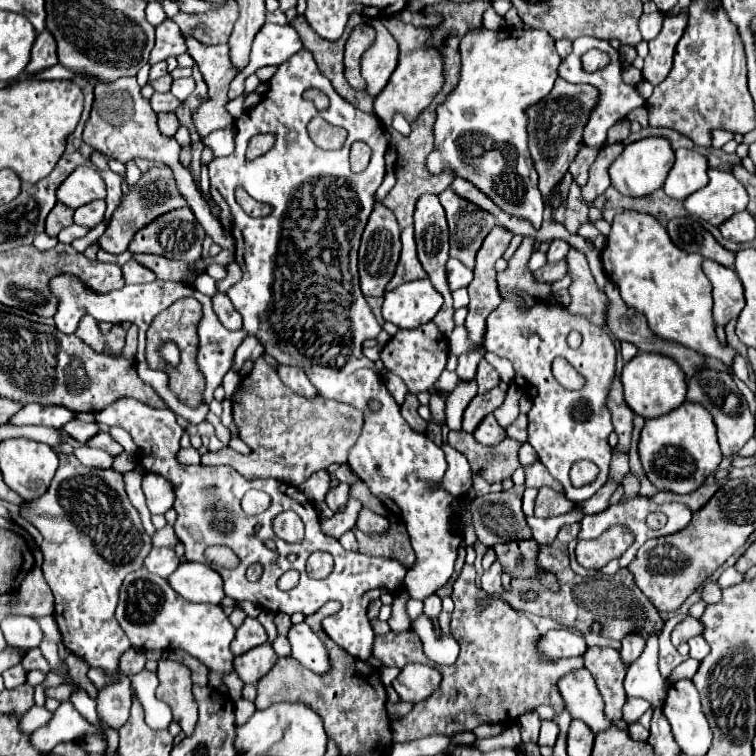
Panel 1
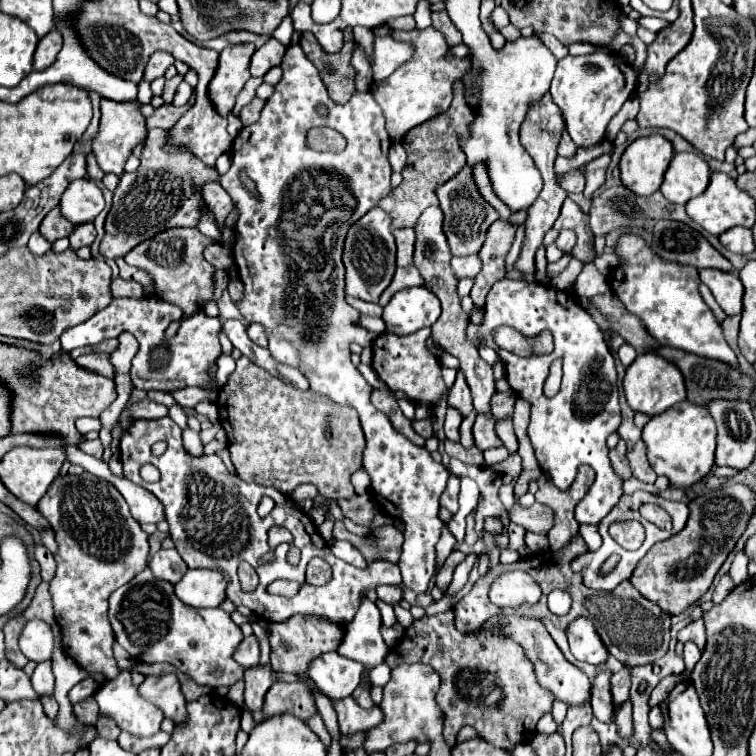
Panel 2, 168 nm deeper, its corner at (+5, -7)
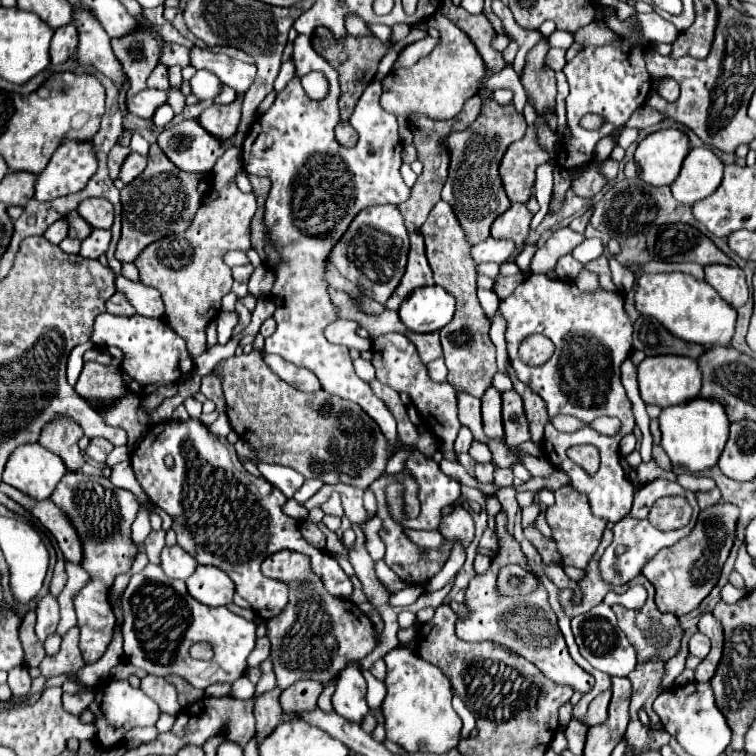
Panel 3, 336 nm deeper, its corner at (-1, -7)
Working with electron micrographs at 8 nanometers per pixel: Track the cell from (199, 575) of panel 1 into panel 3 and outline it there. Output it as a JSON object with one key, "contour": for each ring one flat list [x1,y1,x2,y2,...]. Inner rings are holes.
{"contour":[[198,566,186,580,188,592,206,606,226,606,234,598,234,582,216,566]]}

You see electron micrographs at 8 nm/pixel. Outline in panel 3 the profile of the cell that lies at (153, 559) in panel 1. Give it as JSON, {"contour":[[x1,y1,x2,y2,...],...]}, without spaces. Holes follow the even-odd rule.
{"contour":[[166,546,162,550,162,562,160,562,160,566,162,566,162,570,164,570,166,576,178,578,178,580,186,580,196,570,198,564,180,546,172,546,172,548]]}

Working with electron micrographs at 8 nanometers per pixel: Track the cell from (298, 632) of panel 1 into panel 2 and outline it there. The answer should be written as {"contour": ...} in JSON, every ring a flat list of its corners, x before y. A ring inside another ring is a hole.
{"contour":[[328,652,326,656,320,656,310,664,308,676,330,700,342,700,352,696,352,692,360,684,362,670,362,662,344,658,338,652]]}

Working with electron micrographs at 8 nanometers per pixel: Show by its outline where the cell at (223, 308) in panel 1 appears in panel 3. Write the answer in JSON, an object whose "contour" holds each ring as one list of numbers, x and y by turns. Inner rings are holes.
{"contour":[[262,352,266,364,288,384,292,384,294,388,300,388,302,392,318,392,320,390,320,382,318,378,306,370,306,368,298,368,290,362,286,362,284,358,280,358,278,354,268,354,268,352]]}

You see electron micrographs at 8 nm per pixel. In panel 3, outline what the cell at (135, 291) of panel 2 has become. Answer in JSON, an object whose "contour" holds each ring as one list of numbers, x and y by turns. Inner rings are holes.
{"contour":[[116,292,108,302,106,302,106,310,110,314,120,314,120,316,132,316,136,314,136,308,130,304,130,300,126,298,124,292]]}

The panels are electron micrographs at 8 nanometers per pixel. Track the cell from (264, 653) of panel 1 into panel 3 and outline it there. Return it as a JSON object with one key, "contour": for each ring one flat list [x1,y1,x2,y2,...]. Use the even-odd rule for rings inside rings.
{"contour":[[274,688,270,692,264,692,254,698,254,716,256,716,256,730,258,730,258,742,268,736,280,722,282,722,282,708,278,704,280,688]]}

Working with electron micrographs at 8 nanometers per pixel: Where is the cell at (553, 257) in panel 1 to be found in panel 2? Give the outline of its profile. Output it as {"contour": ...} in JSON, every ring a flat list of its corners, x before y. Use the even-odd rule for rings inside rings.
{"contour":[[562,230,560,236,556,238,556,244,560,250,564,250,568,254,576,244,576,232,574,230]]}

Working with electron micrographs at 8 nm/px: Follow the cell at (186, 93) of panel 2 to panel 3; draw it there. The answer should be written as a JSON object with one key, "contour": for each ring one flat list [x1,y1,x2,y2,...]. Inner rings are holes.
{"contour":[[198,70,192,76,190,86,192,86,192,94,198,100,212,100,220,92,220,80,214,74,210,74,208,70]]}

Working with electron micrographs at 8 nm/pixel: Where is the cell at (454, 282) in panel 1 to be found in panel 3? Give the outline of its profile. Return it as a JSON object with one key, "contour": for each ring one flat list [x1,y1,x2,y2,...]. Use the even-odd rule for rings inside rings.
{"contour":[[488,238,476,246,470,248,470,256,476,264,484,264,484,262,496,262,502,264,508,260,508,256,512,254,514,244,510,240,494,240]]}

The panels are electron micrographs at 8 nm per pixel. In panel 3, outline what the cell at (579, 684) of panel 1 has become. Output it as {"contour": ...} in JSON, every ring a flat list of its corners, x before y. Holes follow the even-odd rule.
{"contour":[[498,514,495,517,495,521,496,535,499,540,498,554,496,554,496,558,492,558,490,568,484,574,474,576,470,580,470,584,468,584,466,604,470,608,470,616,466,620,458,620,456,622,458,638,462,638,466,642,490,640,490,642,502,644,502,646,518,652,520,656,524,656,532,664,536,664,540,668,540,672,546,674,546,678,554,680,556,684,570,686,574,692,580,692,580,694,590,692,592,686,594,686,594,678,586,670,582,670,572,660,572,656,568,654,564,636,558,630,556,614,552,612,552,608,548,604,548,594,546,594,544,586,540,586,536,592,532,592,528,596,502,598,502,596,496,594,496,576,498,576,502,566,506,566,506,564,520,564,526,570,530,570,530,568,526,566,526,560,524,560,524,554,520,552,518,542,506,530,507,520,504,518,504,514]]}

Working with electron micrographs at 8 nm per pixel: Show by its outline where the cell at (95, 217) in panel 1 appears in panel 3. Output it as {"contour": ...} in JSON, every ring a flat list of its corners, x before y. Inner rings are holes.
{"contour":[[92,230,92,234,82,240,82,250,80,254,84,258,98,258,108,250,110,244,110,230]]}

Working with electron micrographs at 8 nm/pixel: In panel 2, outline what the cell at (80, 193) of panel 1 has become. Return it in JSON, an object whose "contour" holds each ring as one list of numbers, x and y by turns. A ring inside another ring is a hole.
{"contour":[[74,180,60,200,60,210,76,226,94,222,104,210,104,196,92,180]]}

